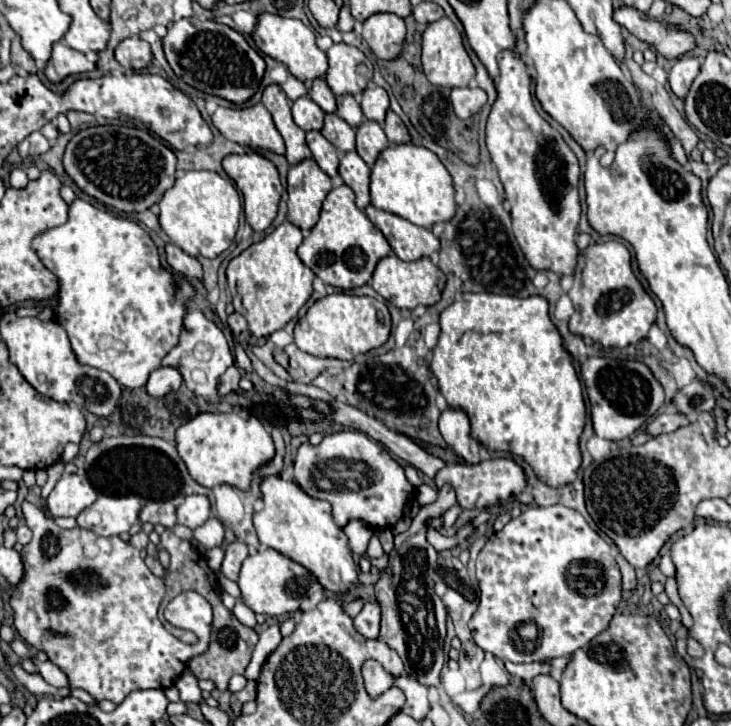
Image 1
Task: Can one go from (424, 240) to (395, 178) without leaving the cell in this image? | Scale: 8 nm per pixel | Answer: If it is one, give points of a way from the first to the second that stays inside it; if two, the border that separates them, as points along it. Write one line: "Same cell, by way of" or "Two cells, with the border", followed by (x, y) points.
Two cells, with the border (371, 203), (376, 208), (392, 212), (392, 214), (405, 218), (412, 222), (412, 224), (416, 224), (416, 226), (430, 228)

